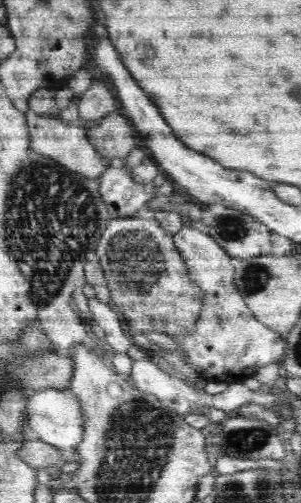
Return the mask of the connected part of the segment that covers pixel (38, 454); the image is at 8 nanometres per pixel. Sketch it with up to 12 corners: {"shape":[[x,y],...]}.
{"shape":[[41,439],[26,440],[19,457],[34,469],[66,462],[64,452]]}

